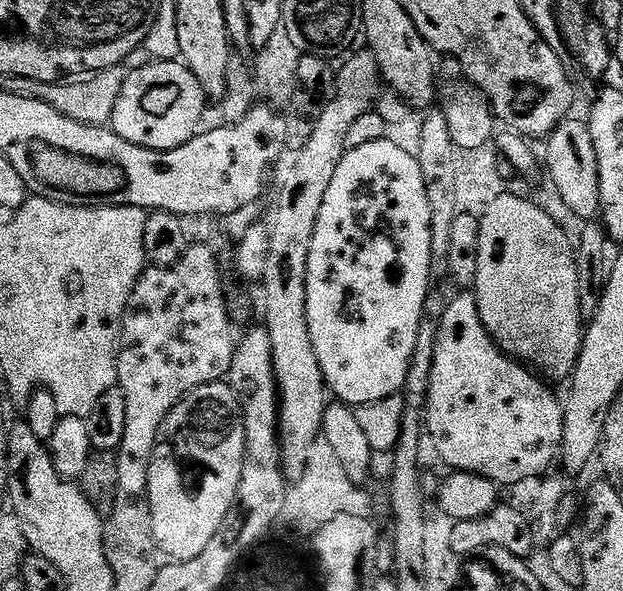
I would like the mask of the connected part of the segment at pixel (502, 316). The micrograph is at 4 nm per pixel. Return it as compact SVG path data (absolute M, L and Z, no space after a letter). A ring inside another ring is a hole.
M499 193L495 200L484 208L479 224L481 225L481 245L479 246L479 256L477 257L477 277L473 294L477 301L477 309L485 329L491 334L491 340L512 359L534 369L544 380L551 379L570 380L575 372L575 366L579 360L579 354L583 348L583 333L585 330L585 309L577 297L577 265L575 264L575 247L573 239L563 232L563 227L547 211L542 211L535 203L530 203L527 199L522 199L519 195L505 195Z

